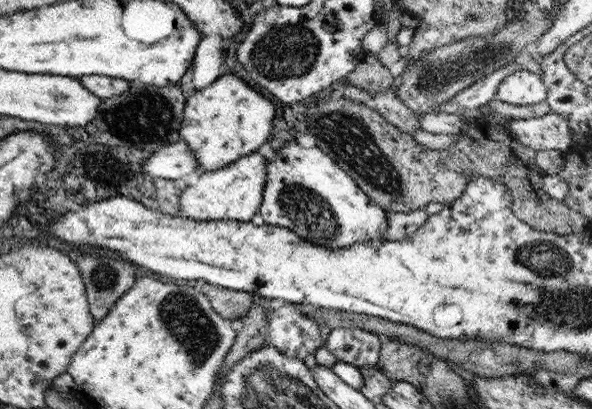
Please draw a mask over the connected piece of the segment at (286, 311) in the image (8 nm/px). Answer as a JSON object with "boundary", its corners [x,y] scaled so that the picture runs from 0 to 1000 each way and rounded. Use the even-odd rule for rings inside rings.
{"boundary":[[[466,738],[461,760],[453,768],[453,834],[451,841],[465,846],[478,866],[485,866],[492,878],[515,880],[524,866],[542,848],[541,802],[537,790],[507,756],[498,741]]]}

